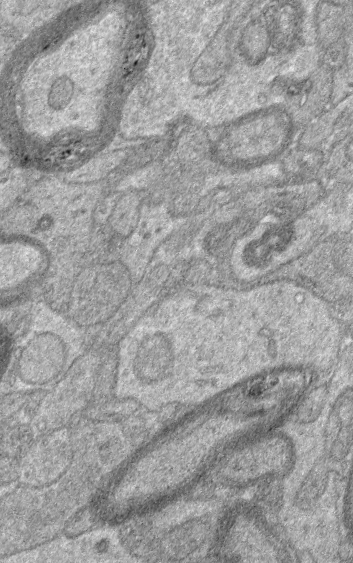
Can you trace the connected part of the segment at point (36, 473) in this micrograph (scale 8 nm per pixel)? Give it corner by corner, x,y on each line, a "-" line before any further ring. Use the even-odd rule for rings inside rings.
69,426
56,429
35,440
19,466
17,482
34,487
56,481
72,459

